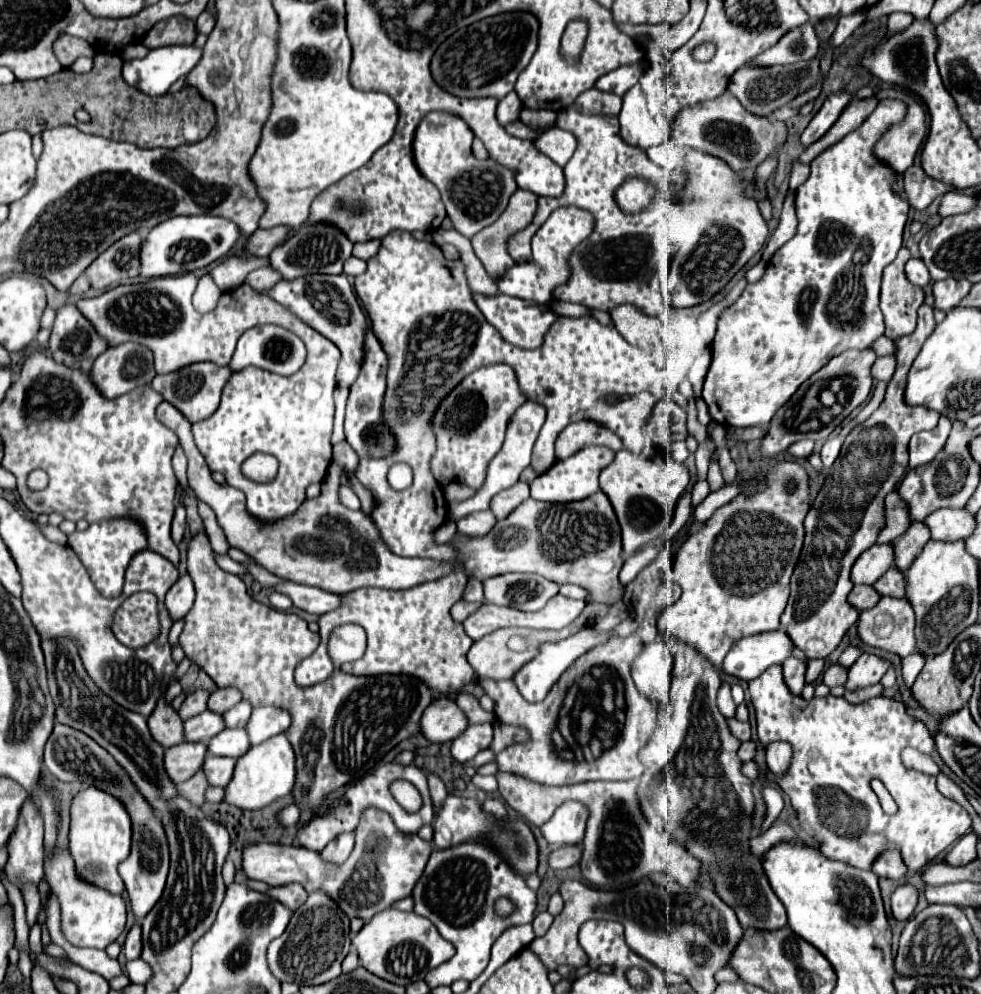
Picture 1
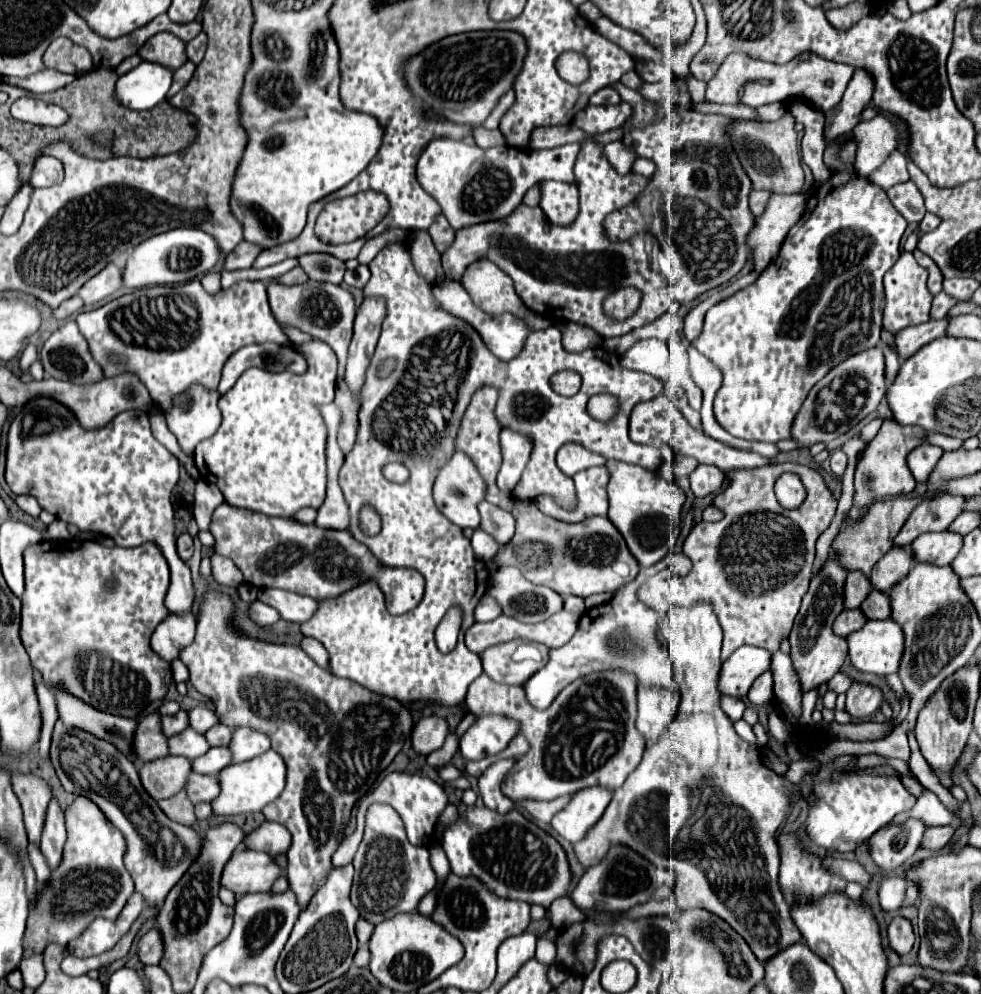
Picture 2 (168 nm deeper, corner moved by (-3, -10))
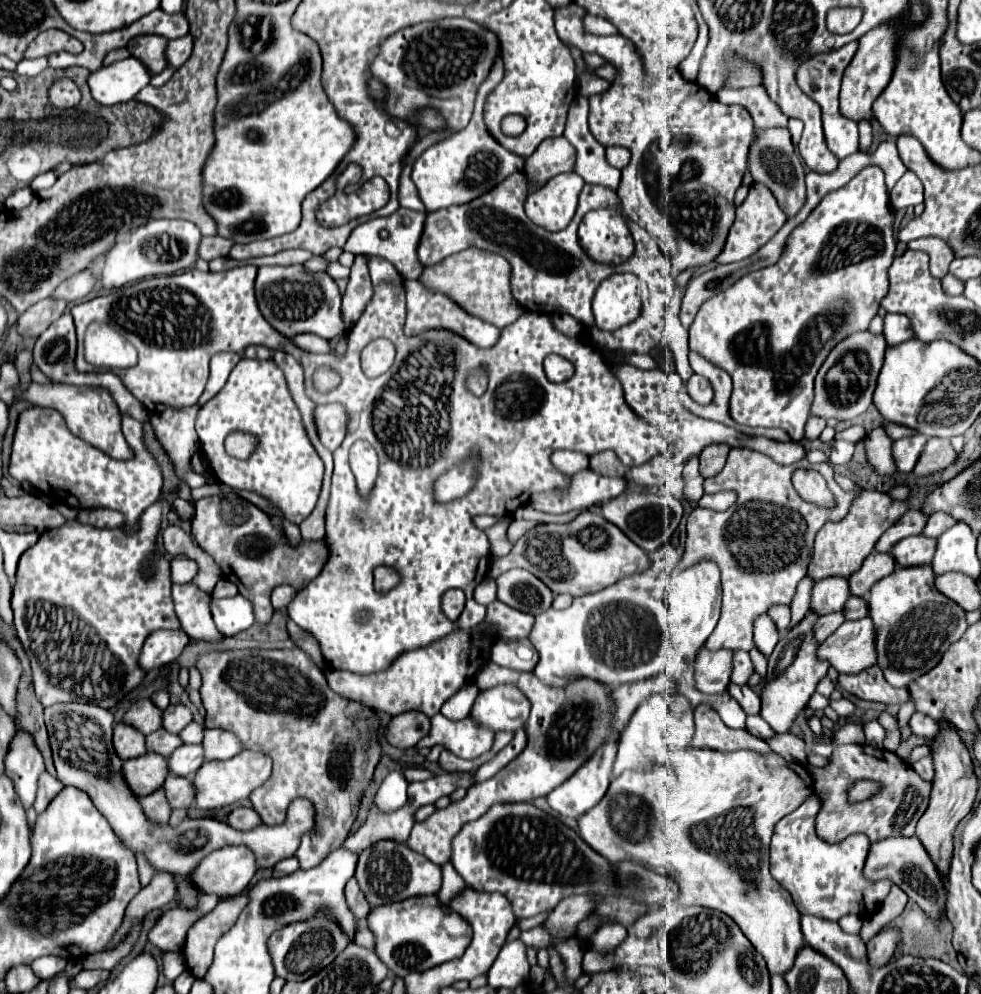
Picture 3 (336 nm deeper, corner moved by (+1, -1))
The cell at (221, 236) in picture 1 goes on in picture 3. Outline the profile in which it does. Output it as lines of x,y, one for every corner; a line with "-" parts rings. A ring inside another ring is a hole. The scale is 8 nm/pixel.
150,220
144,226
136,228
126,242
116,242
108,250
100,276
102,288
114,290
150,276
182,272
194,266
198,258
198,244
200,230
188,220

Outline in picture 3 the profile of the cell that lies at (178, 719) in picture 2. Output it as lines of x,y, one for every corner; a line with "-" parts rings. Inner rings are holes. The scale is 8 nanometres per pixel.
142,698
130,706
130,710
124,714
122,722
136,726
136,730
140,730
142,734
150,734
154,730
160,730
162,710
156,708
148,698

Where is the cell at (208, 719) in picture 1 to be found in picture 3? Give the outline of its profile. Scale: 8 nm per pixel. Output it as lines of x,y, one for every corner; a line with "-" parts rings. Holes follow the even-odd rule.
156,730
146,736
148,752
156,752
162,756
170,756
178,746
182,746
182,740
176,734
168,734
166,730

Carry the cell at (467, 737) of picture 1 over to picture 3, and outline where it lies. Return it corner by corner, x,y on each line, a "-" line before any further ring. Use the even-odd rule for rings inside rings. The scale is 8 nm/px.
496,686
478,694
470,714
494,732
514,732
528,722
530,702
516,690
516,686

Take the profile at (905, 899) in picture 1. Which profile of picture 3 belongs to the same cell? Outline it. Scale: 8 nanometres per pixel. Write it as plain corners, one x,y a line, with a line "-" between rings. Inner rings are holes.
892,928
882,930
866,946
868,948
868,962
872,962
872,966
886,966
890,962
890,958
894,956
898,940
900,940
898,930
892,930

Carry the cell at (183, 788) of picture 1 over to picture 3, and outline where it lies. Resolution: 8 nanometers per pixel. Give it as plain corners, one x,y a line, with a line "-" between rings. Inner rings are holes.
158,788
156,792
152,792
148,796
142,796
140,806
142,806
144,814
148,814
148,818
154,818
154,822
164,822
164,824
168,822
170,812
172,812
162,788

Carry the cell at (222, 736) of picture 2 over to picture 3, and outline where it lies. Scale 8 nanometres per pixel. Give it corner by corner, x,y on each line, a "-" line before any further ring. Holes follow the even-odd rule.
190,722
178,736
184,744
200,744
202,738
204,738
204,726
196,724
196,722

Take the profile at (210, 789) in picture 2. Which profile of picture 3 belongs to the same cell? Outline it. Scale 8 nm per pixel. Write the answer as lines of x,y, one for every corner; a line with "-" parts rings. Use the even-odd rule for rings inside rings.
168,776
164,782
164,792
168,798
168,804
172,808
190,808
194,804
194,786
188,778
178,778
178,776

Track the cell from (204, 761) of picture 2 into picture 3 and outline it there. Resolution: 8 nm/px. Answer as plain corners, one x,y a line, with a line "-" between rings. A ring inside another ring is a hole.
184,744
184,746
176,748
166,760
168,760
168,774
176,774
176,776
182,776
182,778
192,778
204,762
202,746
200,744
196,744
196,746

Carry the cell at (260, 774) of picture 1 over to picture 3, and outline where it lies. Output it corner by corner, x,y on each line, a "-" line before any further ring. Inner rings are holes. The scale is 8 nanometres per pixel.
242,750
230,760
204,762
204,766
200,766
200,770
192,778
192,784
196,786
194,804
200,810
214,810
214,808
230,806
242,798
248,798
254,788
262,786
270,778
270,772
272,772
272,760
266,754
252,752
252,750

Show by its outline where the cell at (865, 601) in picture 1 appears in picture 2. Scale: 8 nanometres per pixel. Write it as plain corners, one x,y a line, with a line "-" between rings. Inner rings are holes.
844,609
836,617
834,633
842,635
842,637
848,637
852,631
858,631
866,621
868,619
864,619
864,611
860,611
860,609

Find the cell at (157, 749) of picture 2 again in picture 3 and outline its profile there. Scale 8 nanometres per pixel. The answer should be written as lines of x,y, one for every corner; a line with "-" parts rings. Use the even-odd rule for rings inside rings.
114,724
114,750
120,754
120,758
130,760
146,754
146,744
144,744
144,734
134,730
128,724

